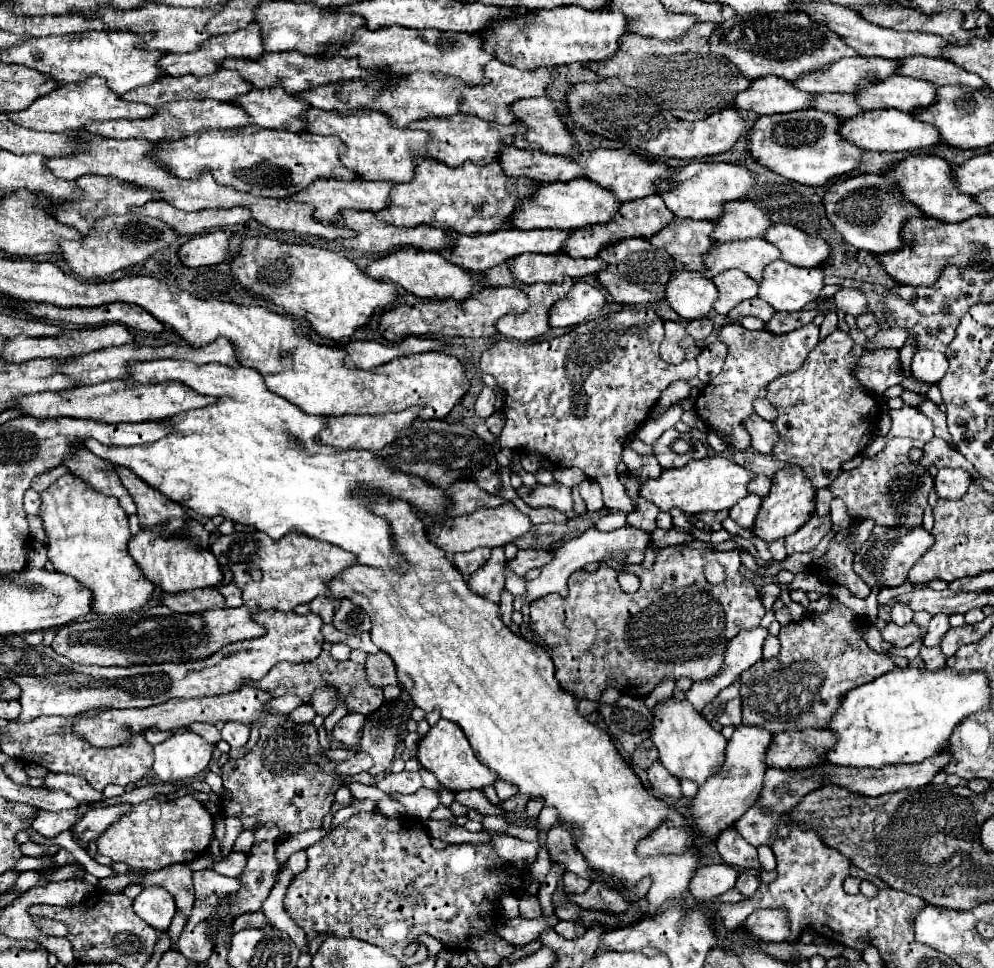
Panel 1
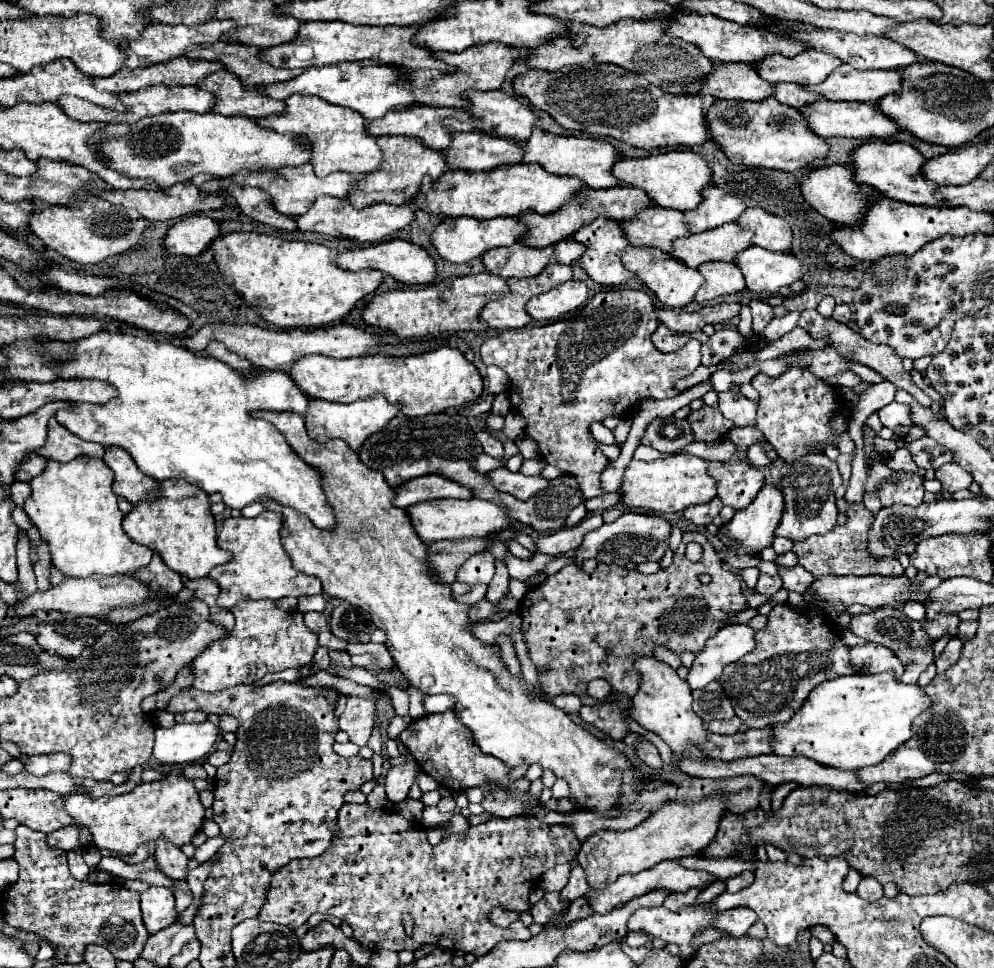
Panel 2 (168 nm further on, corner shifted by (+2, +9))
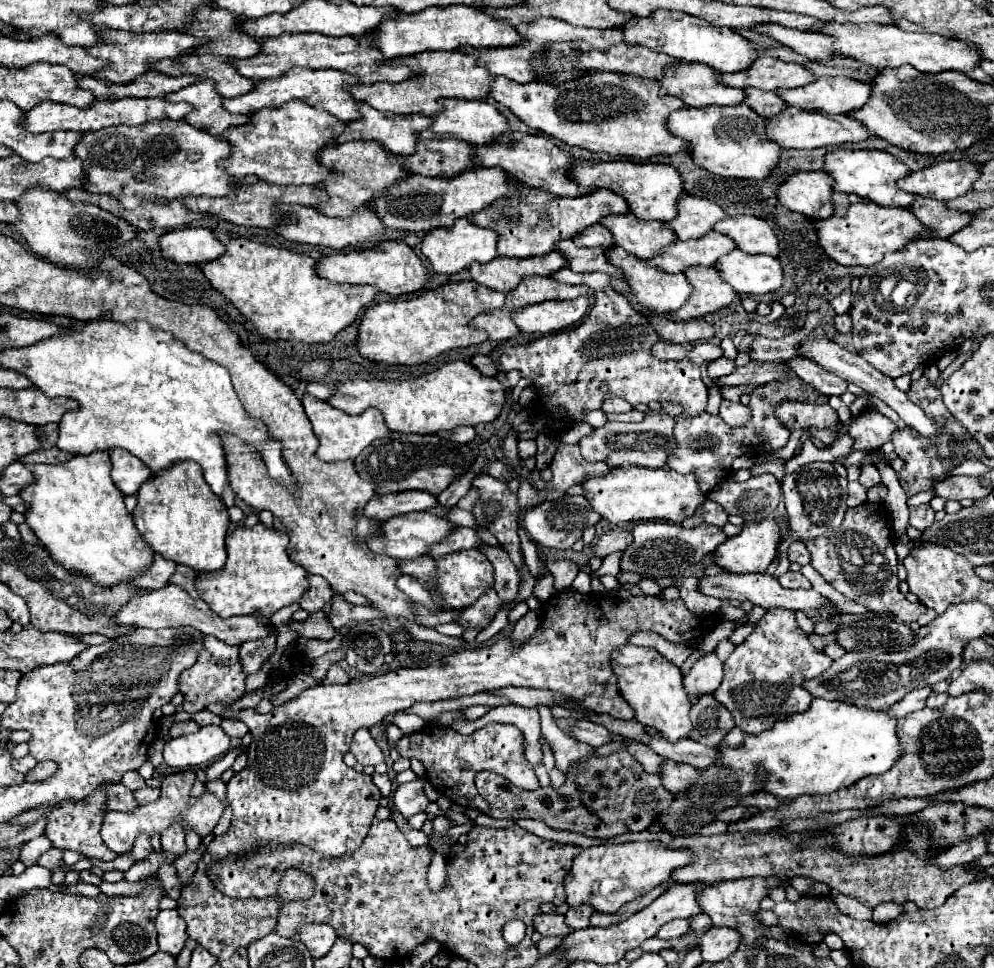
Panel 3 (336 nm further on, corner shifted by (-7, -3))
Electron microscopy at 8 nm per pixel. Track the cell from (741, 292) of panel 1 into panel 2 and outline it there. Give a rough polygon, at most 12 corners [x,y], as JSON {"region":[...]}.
{"region":[[712,260],[700,264],[704,284],[696,302],[744,290],[734,264]]}

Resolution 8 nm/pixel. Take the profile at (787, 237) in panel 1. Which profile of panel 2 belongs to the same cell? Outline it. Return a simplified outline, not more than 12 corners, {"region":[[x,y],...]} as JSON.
{"region":[[746,208],[736,224],[752,244],[790,252],[792,230],[762,208]]}

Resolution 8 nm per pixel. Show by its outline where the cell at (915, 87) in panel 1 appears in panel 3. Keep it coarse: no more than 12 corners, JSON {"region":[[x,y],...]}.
{"region":[[817,78],[779,90],[789,106],[829,114],[863,108],[871,82]]}

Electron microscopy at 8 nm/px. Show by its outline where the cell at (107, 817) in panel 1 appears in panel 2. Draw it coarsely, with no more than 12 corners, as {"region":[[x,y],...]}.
{"region":[[62,828],[46,838],[58,850],[76,850],[78,828]]}

